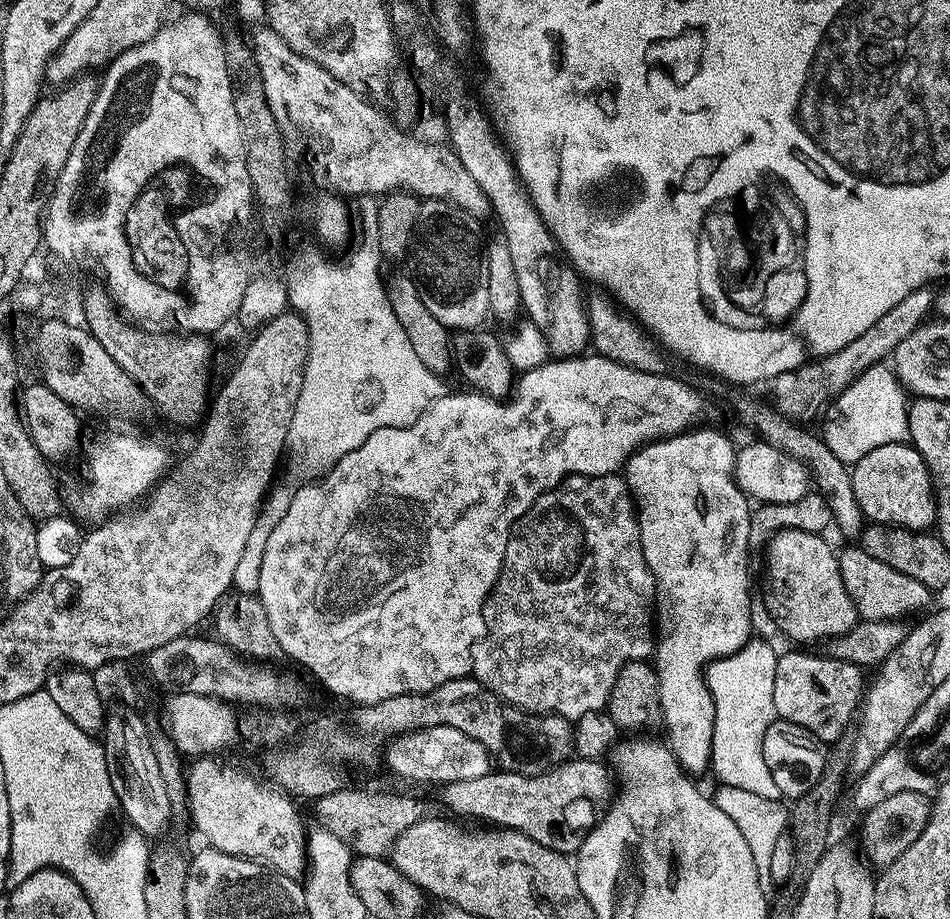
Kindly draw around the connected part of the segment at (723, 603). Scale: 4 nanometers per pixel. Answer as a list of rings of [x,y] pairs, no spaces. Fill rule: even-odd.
[[[701,426],[693,427],[687,432],[678,432],[675,436],[666,436],[658,440],[653,440],[647,444],[641,445],[635,452],[629,456],[627,463],[622,469],[622,475],[625,480],[628,481],[628,491],[632,494],[635,507],[638,509],[636,514],[636,521],[640,524],[640,541],[642,542],[642,554],[646,558],[646,566],[650,566],[652,571],[652,577],[656,583],[656,607],[654,609],[655,619],[658,621],[658,639],[654,644],[654,667],[656,669],[656,676],[660,680],[660,710],[662,713],[662,728],[668,731],[668,737],[666,737],[666,743],[669,748],[672,749],[672,753],[676,756],[676,761],[680,764],[680,767],[689,774],[697,774],[696,772],[709,771],[712,762],[712,739],[714,738],[714,702],[712,701],[712,695],[708,689],[708,681],[706,679],[706,669],[713,660],[721,660],[724,656],[734,654],[742,648],[742,646],[753,637],[752,632],[752,584],[748,581],[748,552],[750,553],[750,545],[748,539],[750,538],[750,522],[752,521],[753,509],[748,508],[750,505],[749,497],[745,496],[742,489],[736,484],[736,453],[738,451],[737,445],[732,445],[732,440],[724,432],[719,432],[716,428],[700,428]]]

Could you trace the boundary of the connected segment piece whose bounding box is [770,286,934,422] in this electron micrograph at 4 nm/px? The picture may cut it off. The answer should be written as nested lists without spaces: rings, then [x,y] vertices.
[[[925,286],[906,294],[906,298],[898,302],[898,306],[886,310],[886,314],[882,314],[882,318],[878,318],[878,322],[874,322],[874,326],[870,326],[866,334],[858,334],[858,338],[854,338],[850,346],[842,346],[842,350],[834,354],[774,377],[770,381],[771,403],[780,415],[788,417],[793,422],[805,422],[804,420],[810,419],[824,403],[823,408],[829,402],[836,400],[843,389],[852,380],[858,378],[862,371],[866,371],[874,364],[887,361],[896,351],[898,342],[914,334],[916,327],[925,323],[926,317],[933,311],[933,308],[934,292],[931,287]]]

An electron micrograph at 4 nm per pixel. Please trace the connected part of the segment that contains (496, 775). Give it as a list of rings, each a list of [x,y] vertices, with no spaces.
[[[573,758],[537,776],[491,770],[482,778],[450,782],[439,792],[445,806],[460,816],[473,816],[473,821],[488,826],[513,828],[550,850],[575,854],[588,831],[608,811],[614,799],[614,776],[604,760]]]

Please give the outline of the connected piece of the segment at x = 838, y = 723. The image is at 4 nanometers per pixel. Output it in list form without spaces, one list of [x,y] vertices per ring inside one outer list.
[[[796,650],[800,652],[788,652],[779,657],[774,670],[774,706],[779,719],[794,722],[800,725],[813,736],[818,737],[823,743],[835,743],[844,732],[851,718],[853,721],[855,712],[861,703],[866,691],[866,679],[862,673],[861,665],[851,664],[849,660],[834,660],[827,654],[811,656],[811,651]]]

